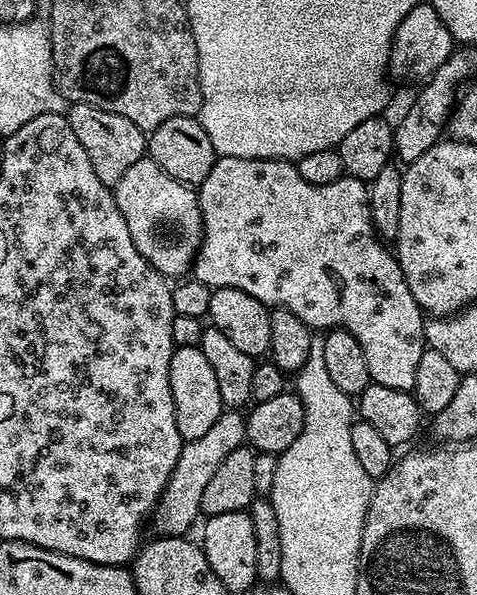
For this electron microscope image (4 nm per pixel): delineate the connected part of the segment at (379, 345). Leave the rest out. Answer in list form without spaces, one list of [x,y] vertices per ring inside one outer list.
[[[219,157],[213,163],[213,171],[198,186],[199,206],[203,216],[203,242],[199,253],[195,256],[193,266],[194,280],[205,283],[212,289],[221,287],[237,287],[237,291],[245,291],[253,295],[262,305],[293,311],[301,323],[305,323],[312,331],[330,331],[344,329],[361,343],[361,351],[365,351],[365,363],[369,363],[369,375],[374,384],[394,389],[414,390],[417,379],[417,363],[425,348],[423,327],[425,314],[419,308],[417,299],[413,299],[413,291],[409,291],[409,283],[399,266],[399,259],[375,232],[375,224],[371,218],[368,186],[355,177],[346,175],[339,177],[331,185],[314,185],[301,179],[298,164],[277,159],[241,159],[240,157]]]

